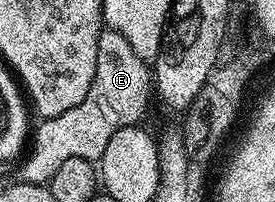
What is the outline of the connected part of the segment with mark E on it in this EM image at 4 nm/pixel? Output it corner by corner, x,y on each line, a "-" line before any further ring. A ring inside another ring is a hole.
109,28
103,29
96,48
96,76
92,76
88,96
84,96
76,108
68,108
68,112
60,112
60,116
43,118
37,123
38,131
33,131
21,181
46,184
64,160
79,158
94,162
101,159
108,140
112,140
120,128
139,125
150,98
152,102
152,70
146,66
149,66
147,61
132,52
124,36

